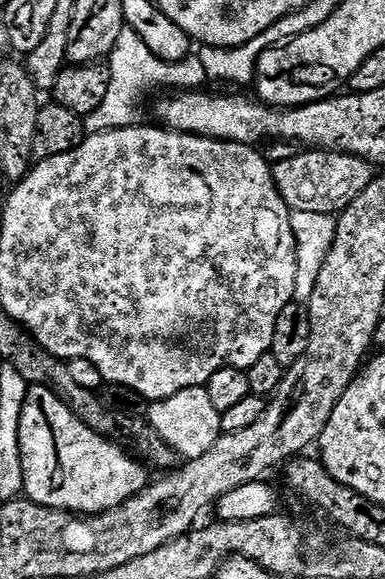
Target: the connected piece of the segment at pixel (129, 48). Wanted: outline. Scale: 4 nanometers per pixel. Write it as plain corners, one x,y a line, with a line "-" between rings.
124,27
116,40
116,46
108,57
110,73
108,93
100,106
83,119
87,135
108,131
108,129
129,128
137,125
138,105
147,92
166,87
166,90
197,91
209,81
204,64
196,54
191,54
179,63
166,63
156,58
152,50
141,41
131,28

